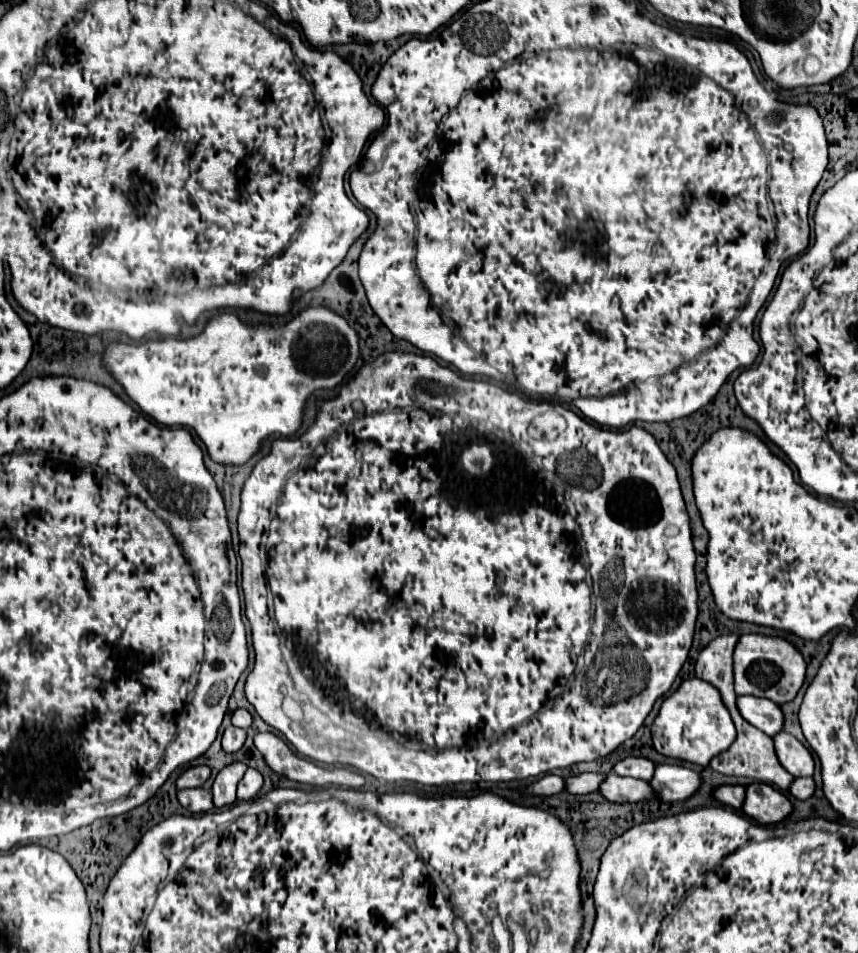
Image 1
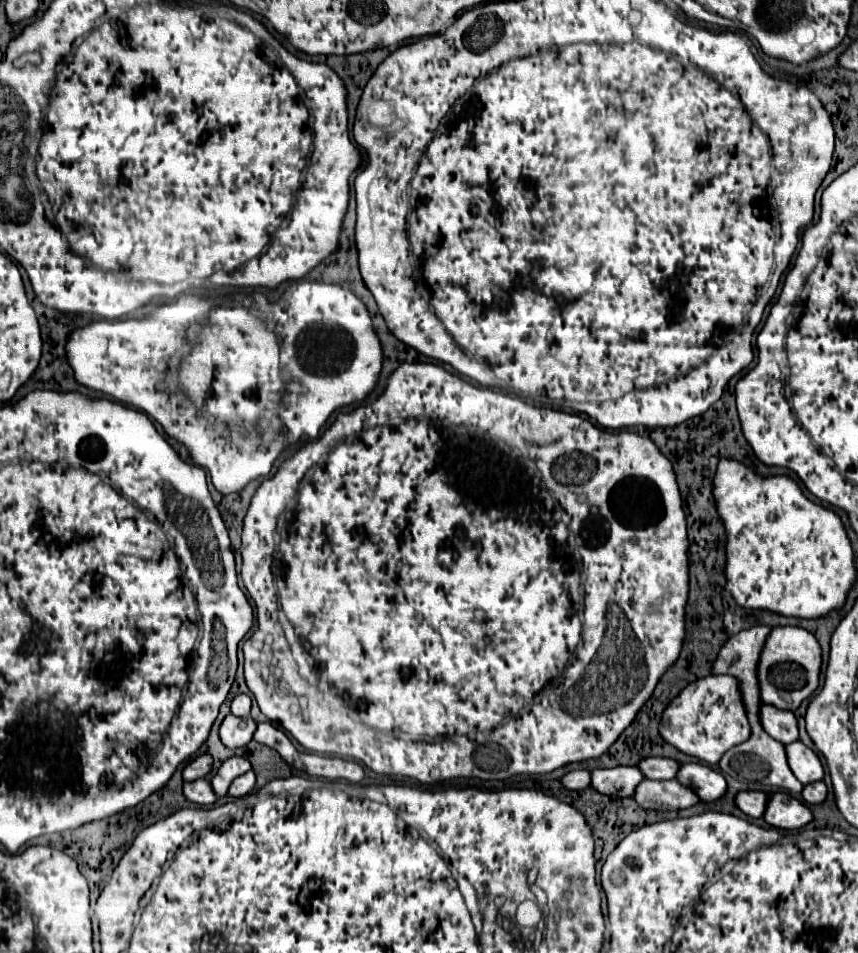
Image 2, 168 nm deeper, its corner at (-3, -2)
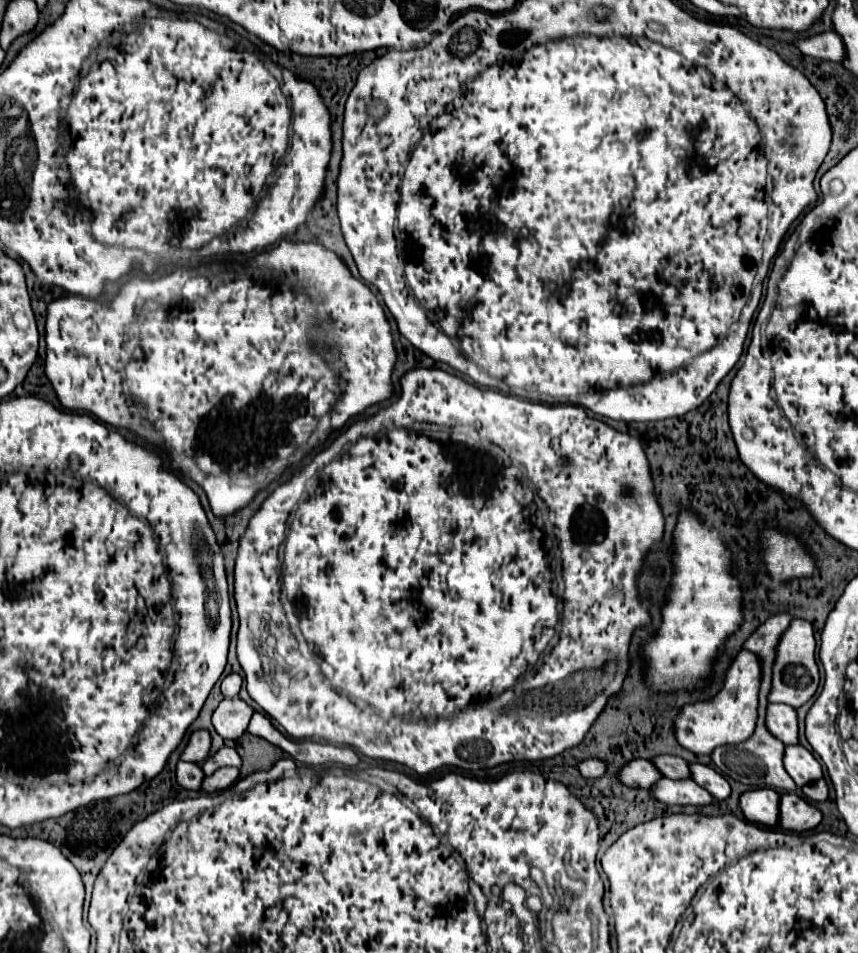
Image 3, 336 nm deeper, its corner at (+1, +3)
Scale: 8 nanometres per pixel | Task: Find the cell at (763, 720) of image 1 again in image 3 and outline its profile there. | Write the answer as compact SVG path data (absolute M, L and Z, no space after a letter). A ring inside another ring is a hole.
M771 703L767 707L767 729L785 745L797 743L797 713L789 705Z

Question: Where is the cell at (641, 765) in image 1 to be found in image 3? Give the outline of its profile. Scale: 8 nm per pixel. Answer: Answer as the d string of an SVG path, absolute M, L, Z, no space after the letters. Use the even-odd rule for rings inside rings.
M659 755L659 757L653 759L653 765L667 779L685 779L685 777L689 777L689 763L681 757Z

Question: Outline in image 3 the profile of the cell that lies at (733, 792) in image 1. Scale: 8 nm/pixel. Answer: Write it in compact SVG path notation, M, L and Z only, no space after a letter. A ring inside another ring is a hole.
M753 789L739 797L741 811L747 821L757 825L777 825L779 817L779 793L775 789Z

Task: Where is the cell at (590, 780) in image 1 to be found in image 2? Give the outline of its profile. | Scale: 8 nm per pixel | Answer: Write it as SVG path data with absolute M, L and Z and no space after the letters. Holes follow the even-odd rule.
M617 766L617 768L593 770L591 786L601 794L623 798L633 796L641 780L645 780L645 776L641 776L637 766Z

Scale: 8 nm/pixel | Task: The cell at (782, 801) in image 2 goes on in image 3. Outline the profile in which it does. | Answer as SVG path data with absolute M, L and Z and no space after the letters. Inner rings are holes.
M783 793L779 803L779 825L787 831L809 831L821 821L821 811L795 793Z

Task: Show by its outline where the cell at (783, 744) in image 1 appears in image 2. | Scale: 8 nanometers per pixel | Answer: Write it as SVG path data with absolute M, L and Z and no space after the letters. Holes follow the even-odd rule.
M793 742L785 746L785 750L787 750L789 768L801 784L823 780L823 766L811 748L807 748L803 742Z

